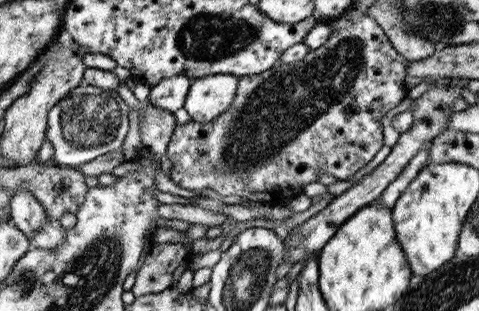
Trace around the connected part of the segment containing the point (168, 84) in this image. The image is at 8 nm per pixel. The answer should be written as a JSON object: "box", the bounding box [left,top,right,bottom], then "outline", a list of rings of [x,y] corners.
{"box":[146,74,193,113],"outline":[[[178,74],[178,76],[161,80],[156,86],[151,87],[151,93],[146,102],[174,113],[183,108],[192,83],[193,79],[189,79],[186,74]]]}

